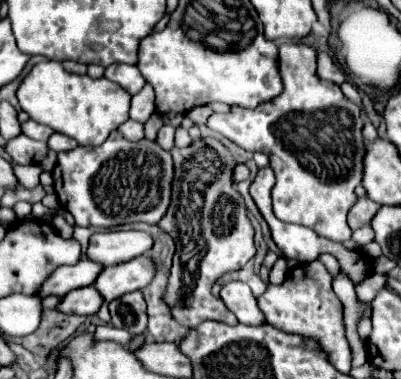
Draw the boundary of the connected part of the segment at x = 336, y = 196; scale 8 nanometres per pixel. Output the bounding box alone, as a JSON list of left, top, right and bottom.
[208,42,366,242]

